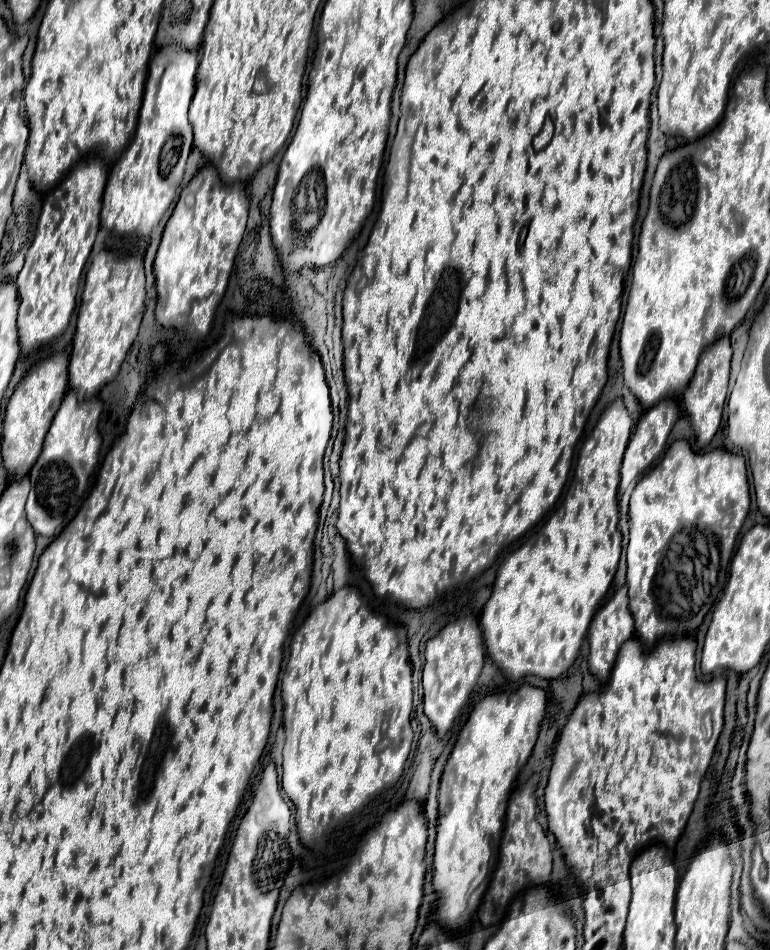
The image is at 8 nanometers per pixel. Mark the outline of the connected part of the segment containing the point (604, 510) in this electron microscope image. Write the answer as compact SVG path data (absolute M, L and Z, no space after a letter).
M618 398L600 416L590 438L584 442L578 454L574 482L568 488L564 502L554 510L548 522L528 538L498 570L490 600L482 610L482 632L486 652L494 666L502 670L509 681L516 681L526 675L540 676L552 680L568 672L574 664L582 640L588 632L590 620L608 592L622 552L622 534L618 532L618 482L620 464L626 444L632 434L632 418Z

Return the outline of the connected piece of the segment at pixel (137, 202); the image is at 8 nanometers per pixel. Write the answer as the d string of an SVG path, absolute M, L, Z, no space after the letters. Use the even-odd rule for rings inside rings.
M166 46L152 56L136 134L122 158L114 164L104 190L102 228L118 234L150 236L164 212L170 208L192 150L188 106L194 96L196 68L198 52Z

